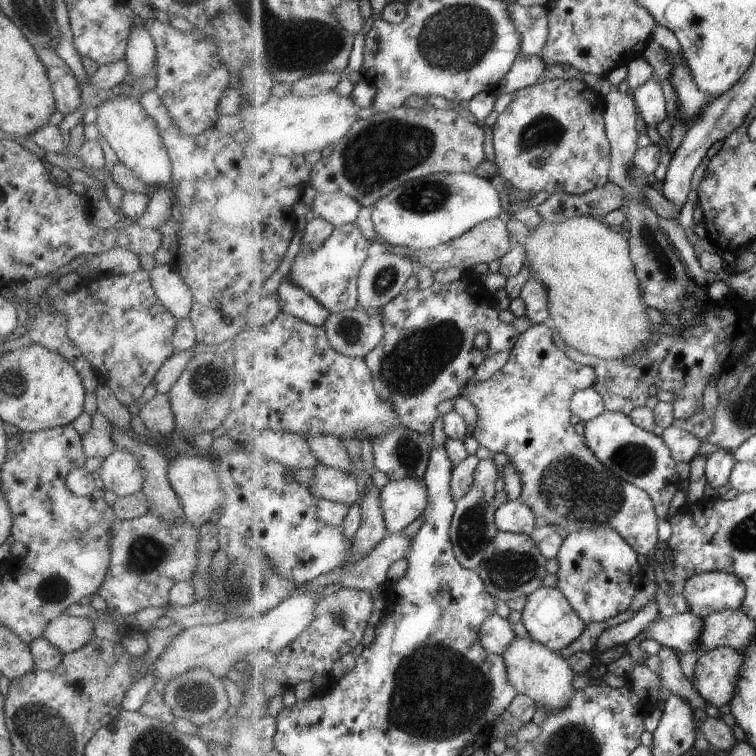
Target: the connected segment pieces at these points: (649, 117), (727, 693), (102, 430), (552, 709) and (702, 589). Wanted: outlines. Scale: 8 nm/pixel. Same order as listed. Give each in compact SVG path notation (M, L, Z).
M656 77L644 84L640 90L633 92L633 95L648 126L656 126L658 129L664 120L669 119L671 111L668 108L667 96L662 83Z
M724 647L705 652L698 658L695 687L716 707L731 704L739 691L744 664L747 664L747 656L737 648Z
M99 410L94 414L90 430L82 436L83 450L88 457L105 459L115 451L112 423Z
M519 637L512 642L512 646L505 652L504 658L508 663L511 682L521 693L534 698L548 714L562 712L570 706L576 690L576 675L578 674L569 659L564 658L559 652L553 651L542 642L530 637Z
M708 571L691 577L683 591L692 606L692 612L701 617L714 612L738 610L744 606L748 588L746 582L724 571Z

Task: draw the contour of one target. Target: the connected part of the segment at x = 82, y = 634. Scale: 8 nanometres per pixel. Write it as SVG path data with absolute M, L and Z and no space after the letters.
M64 613L46 625L42 638L65 655L82 648L94 638L94 624L89 618Z

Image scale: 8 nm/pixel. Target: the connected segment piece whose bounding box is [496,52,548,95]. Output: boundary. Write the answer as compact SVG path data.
M526 53L520 54L520 58L514 64L514 68L508 73L500 83L498 95L506 93L515 93L519 90L538 84L542 74L548 70L548 64L544 58L532 56Z

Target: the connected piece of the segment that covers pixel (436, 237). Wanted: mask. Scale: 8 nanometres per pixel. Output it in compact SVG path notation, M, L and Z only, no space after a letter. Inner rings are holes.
M433 174L422 178L416 178L407 182L401 188L396 188L388 196L384 196L376 206L372 208L372 220L375 230L383 241L390 244L407 246L410 250L428 250L446 244L466 232L472 230L478 224L504 214L503 191L496 188L492 178L480 177L476 174Z

